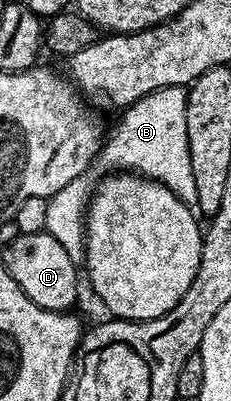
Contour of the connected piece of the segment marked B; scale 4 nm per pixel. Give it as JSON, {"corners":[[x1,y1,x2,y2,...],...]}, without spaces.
{"corners":[[169,86,160,88,138,102,121,111,122,119,114,126,114,131,106,138,106,147,102,150,98,162,106,172,133,172,144,178,151,178,166,186,173,194,187,204,197,200,195,177,192,176,192,165,189,159,187,125,185,124,187,87]]}

